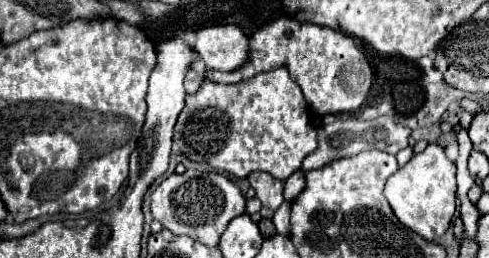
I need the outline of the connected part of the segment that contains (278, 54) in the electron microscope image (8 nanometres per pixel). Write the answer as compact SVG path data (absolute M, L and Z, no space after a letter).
M286 17L264 25L250 37L250 63L246 63L246 67L238 67L238 71L230 71L230 75L206 69L206 79L216 83L238 83L260 71L278 67L288 69L290 77L300 85L306 103L320 115L356 111L366 101L372 87L372 67L350 35Z

